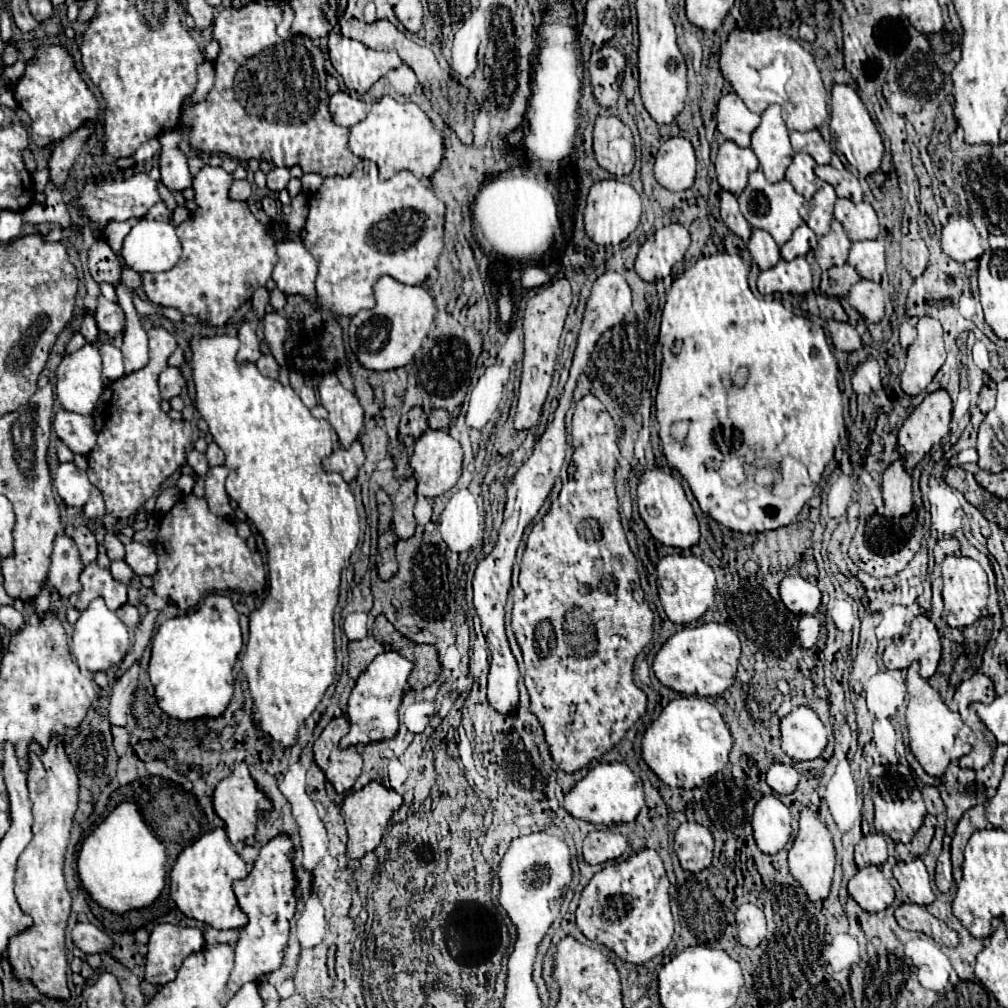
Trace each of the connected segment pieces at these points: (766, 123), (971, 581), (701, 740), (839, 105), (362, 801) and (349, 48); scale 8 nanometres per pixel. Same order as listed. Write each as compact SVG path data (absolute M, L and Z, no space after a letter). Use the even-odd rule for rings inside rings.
M770 105L762 113L762 123L752 133L752 149L770 183L784 179L784 173L792 163L794 149L788 139L786 123L780 115L780 105Z
M948 557L942 563L944 611L950 627L968 627L972 625L986 609L988 599L988 579L986 571L980 567L978 561L970 557Z
M678 697L670 701L662 715L646 729L642 737L642 759L650 771L668 787L696 789L714 773L728 765L732 735L720 711L702 697Z
M834 85L830 113L832 113L832 121L830 121L832 147L842 151L846 155L846 159L852 163L852 167L858 169L858 173L864 173L864 175L876 173L882 165L884 143L882 143L882 137L880 137L870 113L866 111L862 99L858 97L858 93L848 85Z
M370 781L360 791L350 793L342 803L342 817L344 817L346 827L348 827L348 851L346 851L346 855L350 859L360 859L366 853L374 851L380 845L382 833L384 833L392 813L398 811L401 806L402 797L394 789L386 789L378 781Z
M330 33L328 51L334 69L344 79L344 85L354 89L358 95L364 95L380 77L386 77L388 71L402 63L392 51L372 51L360 41L348 39L340 33Z

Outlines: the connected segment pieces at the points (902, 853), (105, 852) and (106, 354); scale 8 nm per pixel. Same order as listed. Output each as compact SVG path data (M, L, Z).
M929 815L926 816L923 825L910 843L896 844L894 856L898 862L910 862L913 859L920 857L928 850L935 833L935 828L929 820L929 817Z
M134 801L120 803L82 843L78 875L90 897L114 913L142 909L158 899L166 885L166 851L148 829Z
M102 343L100 345L100 355L102 355L102 363L104 363L104 371L102 371L104 383L110 385L124 375L122 351L118 347L114 347L112 343Z

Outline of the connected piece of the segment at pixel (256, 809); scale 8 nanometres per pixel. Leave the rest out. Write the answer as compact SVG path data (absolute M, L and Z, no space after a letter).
M240 761L240 763L236 763L232 775L228 775L226 779L222 779L218 783L218 787L214 791L214 809L216 809L218 817L226 823L226 833L228 833L232 843L242 841L246 845L254 845L254 833L256 833L258 819L264 811L272 809L272 801L256 785L256 781L252 779L246 763Z

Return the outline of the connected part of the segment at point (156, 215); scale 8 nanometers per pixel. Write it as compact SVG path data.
M156 203L156 207L152 207L152 211L146 217L156 219L156 221L170 221L170 211L164 203Z

